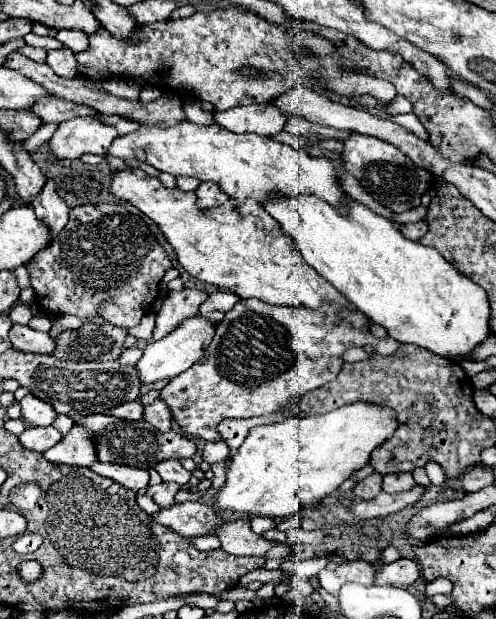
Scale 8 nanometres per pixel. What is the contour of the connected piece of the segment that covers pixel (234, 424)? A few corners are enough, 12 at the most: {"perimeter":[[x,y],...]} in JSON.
{"perimeter":[[284,413],[225,419],[217,431],[227,445],[240,447],[252,427],[278,423]]}

